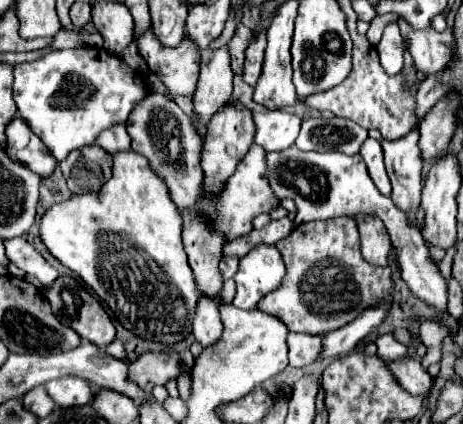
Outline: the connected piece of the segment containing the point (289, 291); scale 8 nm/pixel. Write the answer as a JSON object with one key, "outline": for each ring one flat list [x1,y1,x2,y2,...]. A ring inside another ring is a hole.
{"outline":[[339,216,333,220,325,220,325,222,299,224,293,228,293,232,285,240,281,240,281,244,277,244,277,248,283,250,281,256,287,266,285,278,279,288,275,288,265,298,261,298,261,304,257,304,257,308,285,320,291,332,325,334,325,332,345,326,345,322,351,322,369,304,377,304,379,300,387,300,390,303,393,301,392,269,389,266,371,266,361,258,357,222,349,220,349,216]]}

